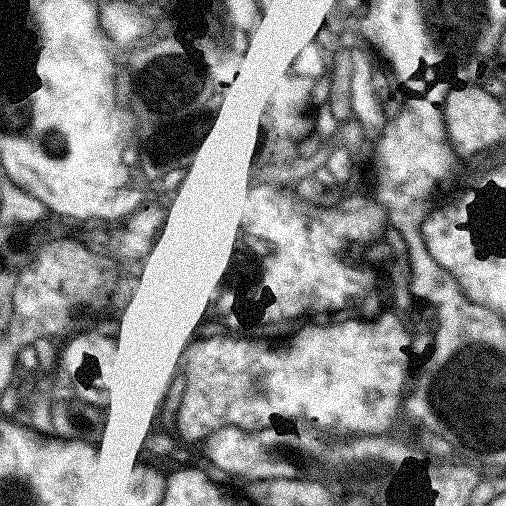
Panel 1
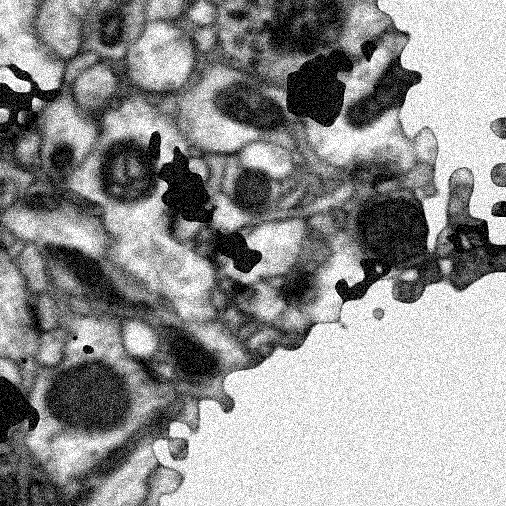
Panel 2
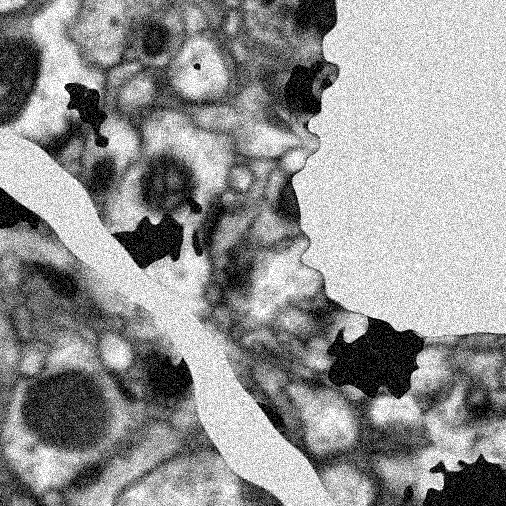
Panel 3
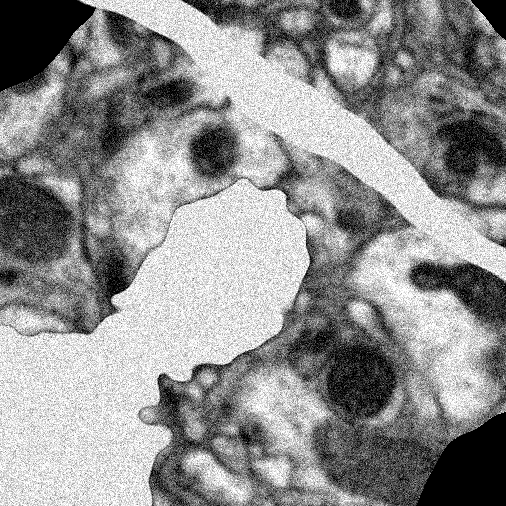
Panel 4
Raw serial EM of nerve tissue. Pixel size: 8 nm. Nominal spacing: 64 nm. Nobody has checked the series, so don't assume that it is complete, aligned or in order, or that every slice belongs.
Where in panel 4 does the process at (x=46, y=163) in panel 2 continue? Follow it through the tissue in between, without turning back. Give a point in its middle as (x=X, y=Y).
(x=192, y=80)

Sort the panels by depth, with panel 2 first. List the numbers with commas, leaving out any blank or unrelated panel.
2, 3, 4, 1

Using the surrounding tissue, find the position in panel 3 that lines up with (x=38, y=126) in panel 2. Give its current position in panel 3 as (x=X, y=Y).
(x=81, y=133)

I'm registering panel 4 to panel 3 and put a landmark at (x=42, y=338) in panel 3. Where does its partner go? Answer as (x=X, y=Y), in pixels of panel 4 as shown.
(x=54, y=157)

